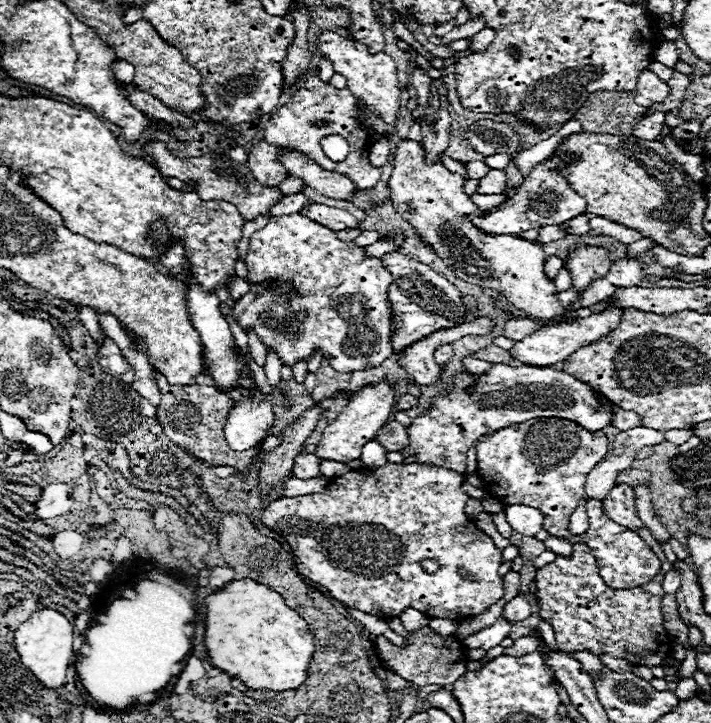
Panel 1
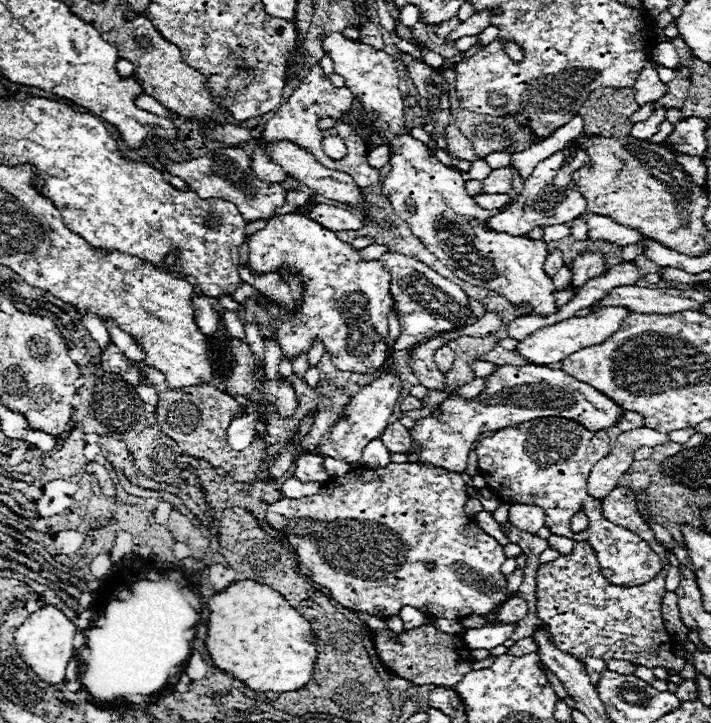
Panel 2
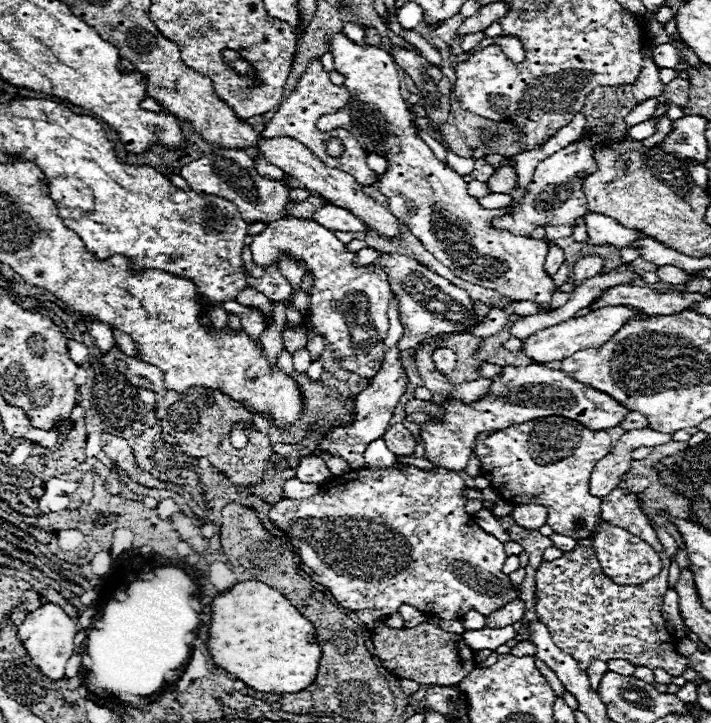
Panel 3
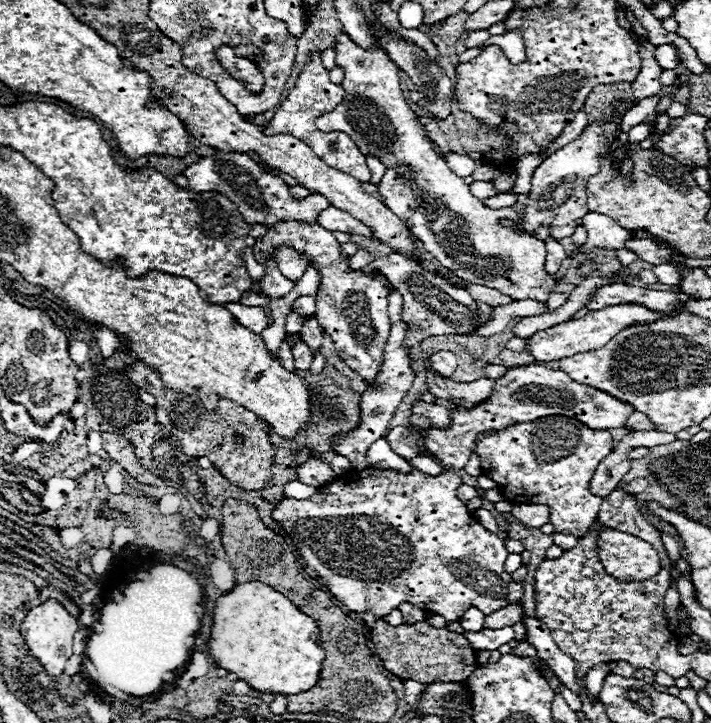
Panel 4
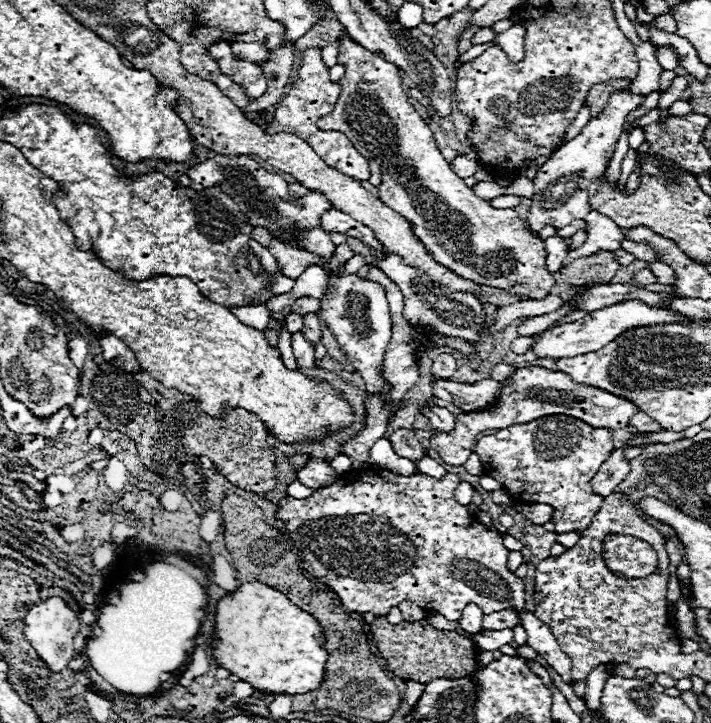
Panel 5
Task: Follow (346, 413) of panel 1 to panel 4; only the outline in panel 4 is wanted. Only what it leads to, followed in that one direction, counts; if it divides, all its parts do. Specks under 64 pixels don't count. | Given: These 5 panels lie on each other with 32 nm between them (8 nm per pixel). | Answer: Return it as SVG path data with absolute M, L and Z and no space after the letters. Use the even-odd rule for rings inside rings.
M390 286L390 336L388 336L386 350L384 350L384 362L380 368L380 376L376 376L376 384L372 384L360 396L360 404L358 404L360 406L360 422L358 422L358 426L346 434L332 436L330 448L334 450L334 454L348 458L354 470L366 470L368 468L368 462L366 462L368 446L374 440L382 438L384 432L388 432L388 424L390 424L400 400L404 398L404 394L412 386L414 372L408 366L408 358L406 358L408 348L402 348L402 340L406 338L406 324L402 322L400 314L402 314L402 296L398 292L394 292L394 288Z

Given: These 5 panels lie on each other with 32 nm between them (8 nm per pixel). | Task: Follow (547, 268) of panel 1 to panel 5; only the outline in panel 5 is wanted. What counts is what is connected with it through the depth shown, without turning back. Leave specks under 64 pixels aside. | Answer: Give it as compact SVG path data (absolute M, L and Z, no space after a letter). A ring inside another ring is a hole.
M558 236L546 238L544 244L546 244L546 248L548 248L548 270L554 274L556 270L562 268L562 260L566 258L568 250L566 250L562 238L558 238Z

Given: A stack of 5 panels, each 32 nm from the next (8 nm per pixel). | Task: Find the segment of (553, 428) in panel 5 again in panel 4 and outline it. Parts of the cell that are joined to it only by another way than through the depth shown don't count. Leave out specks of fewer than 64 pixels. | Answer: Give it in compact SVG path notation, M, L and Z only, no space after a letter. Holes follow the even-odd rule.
M544 416L484 436L476 442L474 452L480 458L482 474L500 486L498 490L506 500L514 504L546 504L554 532L584 538L594 526L602 504L600 496L590 494L590 478L612 448L608 430L592 430L568 416Z

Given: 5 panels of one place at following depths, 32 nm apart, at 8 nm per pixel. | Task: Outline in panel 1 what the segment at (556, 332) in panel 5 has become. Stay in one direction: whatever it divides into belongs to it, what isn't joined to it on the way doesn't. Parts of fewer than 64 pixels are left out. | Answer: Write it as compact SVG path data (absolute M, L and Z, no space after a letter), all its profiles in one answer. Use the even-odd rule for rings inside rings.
M616 308L616 310L606 310L602 314L592 314L588 318L580 318L580 320L574 320L574 322L558 324L558 326L552 326L552 328L540 328L534 334L526 336L524 340L514 342L514 346L510 348L510 356L514 360L520 360L522 364L528 364L528 366L552 366L556 362L564 362L578 348L582 348L582 346L586 346L594 340L600 340L612 328L616 328L616 324L620 322L620 316L622 316L622 310Z

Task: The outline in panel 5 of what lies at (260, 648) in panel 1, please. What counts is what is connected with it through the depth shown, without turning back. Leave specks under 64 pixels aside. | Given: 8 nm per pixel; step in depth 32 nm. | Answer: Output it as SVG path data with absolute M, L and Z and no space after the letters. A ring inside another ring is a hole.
M246 582L216 602L212 656L222 668L230 670L234 676L252 684L252 688L256 688L260 692L304 694L304 692L318 688L324 678L324 664L328 658L326 650L320 646L320 638L322 638L322 628L314 620L312 614L302 612L282 592L270 588L262 582Z

